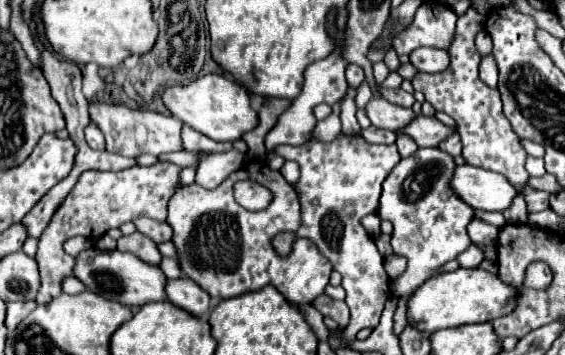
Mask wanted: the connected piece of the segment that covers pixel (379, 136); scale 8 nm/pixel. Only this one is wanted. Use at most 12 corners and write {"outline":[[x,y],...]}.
{"outline":[[373,126],[361,130],[371,144],[395,144],[397,134]]}

